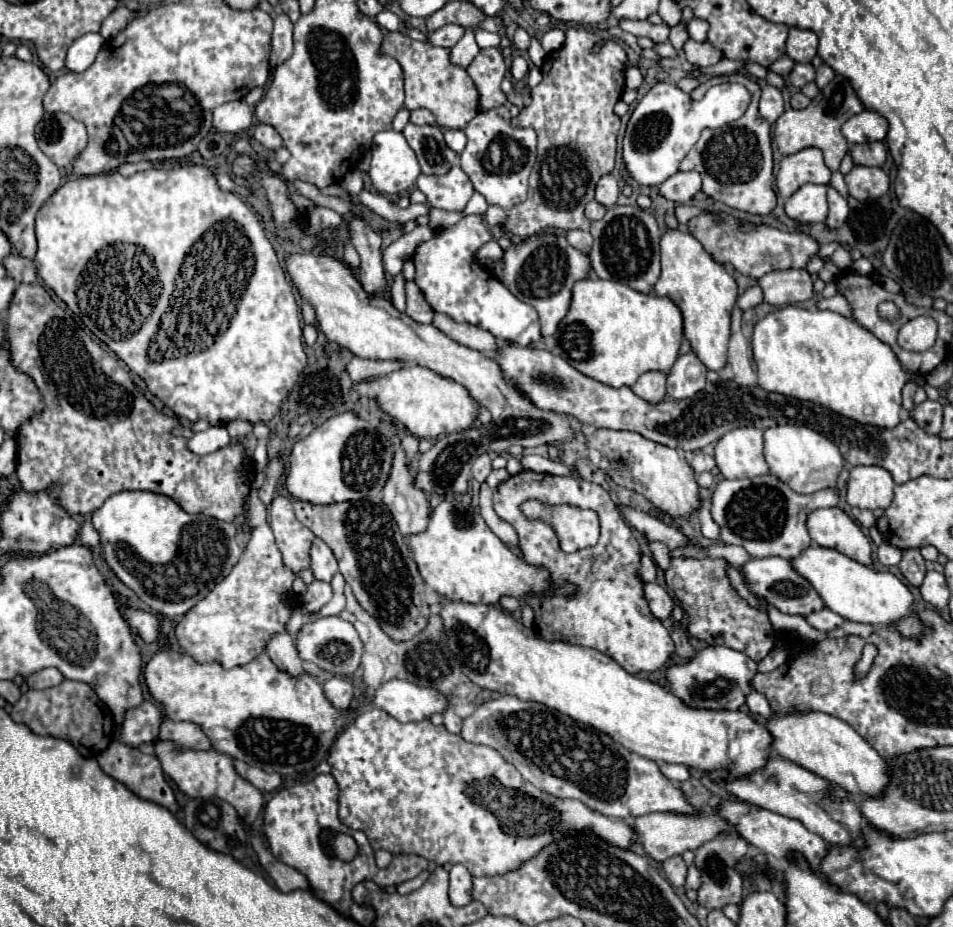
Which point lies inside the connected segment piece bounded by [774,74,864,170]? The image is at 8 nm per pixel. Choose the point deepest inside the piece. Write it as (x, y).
(818, 125)

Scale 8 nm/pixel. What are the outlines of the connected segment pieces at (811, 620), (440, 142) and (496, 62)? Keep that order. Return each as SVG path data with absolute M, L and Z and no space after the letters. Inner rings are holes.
M822 608L822 610L806 616L806 622L816 630L834 630L836 626L840 626L844 622L844 618L828 608Z
M408 122L402 134L416 152L424 174L444 174L456 164L458 156L446 146L442 130L436 124L416 126Z
M482 48L466 72L478 90L478 110L488 112L506 104L506 94L500 90L506 76L506 62L498 48Z

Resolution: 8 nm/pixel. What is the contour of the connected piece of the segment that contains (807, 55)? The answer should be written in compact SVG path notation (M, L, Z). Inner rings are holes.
M790 28L786 40L786 54L796 62L810 62L818 50L818 36L812 30Z

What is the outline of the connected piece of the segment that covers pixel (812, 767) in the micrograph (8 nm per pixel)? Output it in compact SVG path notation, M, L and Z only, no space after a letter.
M804 712L804 714L774 714L766 728L774 736L774 752L786 760L800 764L802 768L826 778L828 782L844 788L852 796L878 798L886 792L890 784L890 768L884 758L846 722L822 714L822 712Z

